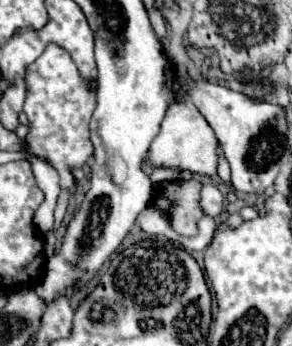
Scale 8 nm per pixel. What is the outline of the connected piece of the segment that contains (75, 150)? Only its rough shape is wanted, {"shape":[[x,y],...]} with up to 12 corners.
{"shape":[[49,45],[27,69],[29,151],[61,175],[51,257],[73,167],[93,155],[95,81]]}

